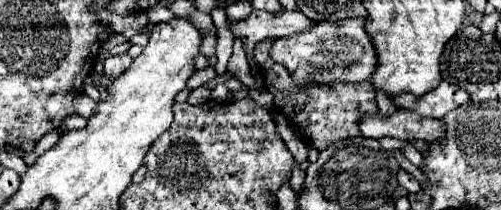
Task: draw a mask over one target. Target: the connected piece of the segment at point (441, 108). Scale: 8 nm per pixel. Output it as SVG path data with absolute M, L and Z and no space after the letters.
M441 82L437 88L429 90L423 96L415 96L415 94L395 94L391 98L393 104L397 104L399 108L407 108L407 110L415 110L419 116L427 116L427 118L443 118L447 112L451 112L453 108L469 102L469 94L461 88L455 88L449 82Z

